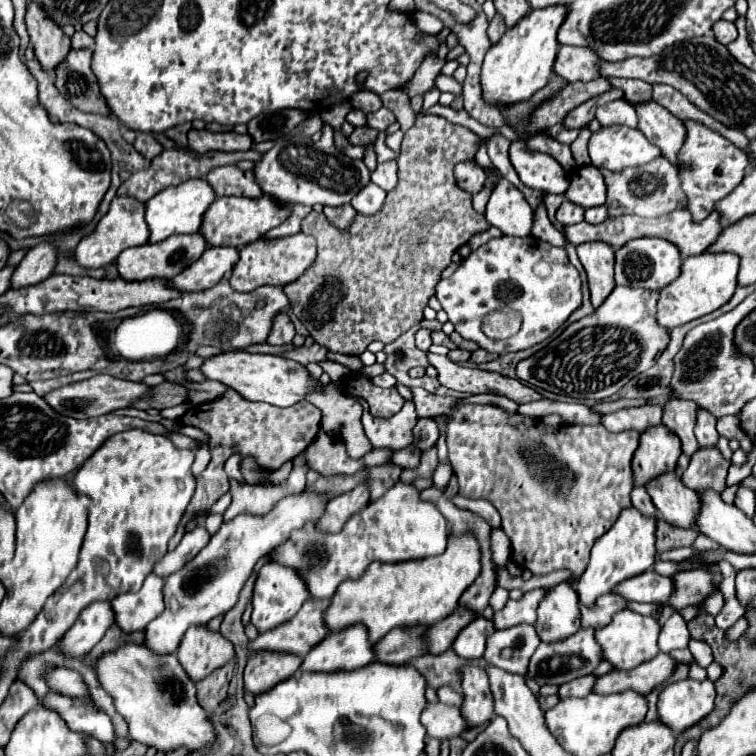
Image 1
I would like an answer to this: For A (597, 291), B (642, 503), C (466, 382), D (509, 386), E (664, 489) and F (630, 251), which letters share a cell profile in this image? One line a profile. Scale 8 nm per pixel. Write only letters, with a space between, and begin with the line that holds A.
A
B
C D
E
F

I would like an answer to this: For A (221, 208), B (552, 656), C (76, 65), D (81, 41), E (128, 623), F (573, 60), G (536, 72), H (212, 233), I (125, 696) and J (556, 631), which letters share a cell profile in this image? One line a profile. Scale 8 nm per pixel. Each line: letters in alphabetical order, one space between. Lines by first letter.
A H
B
C
D
E
F
G
I
J

